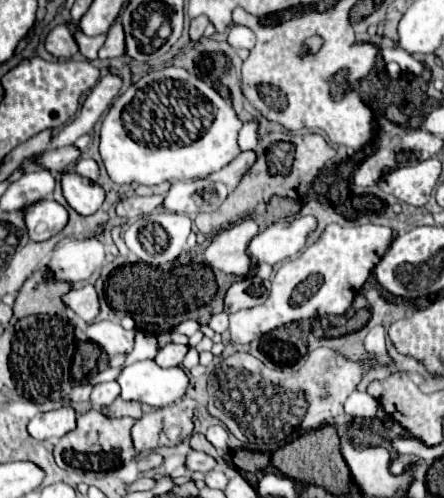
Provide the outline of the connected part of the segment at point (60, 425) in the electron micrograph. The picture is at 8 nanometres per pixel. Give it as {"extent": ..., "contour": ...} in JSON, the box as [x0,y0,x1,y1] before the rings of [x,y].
{"extent":[27,407,75,441],"contour":[[[61,407],[57,411],[39,413],[27,425],[29,435],[37,441],[59,439],[71,429],[75,429],[75,411],[71,407]]]}

